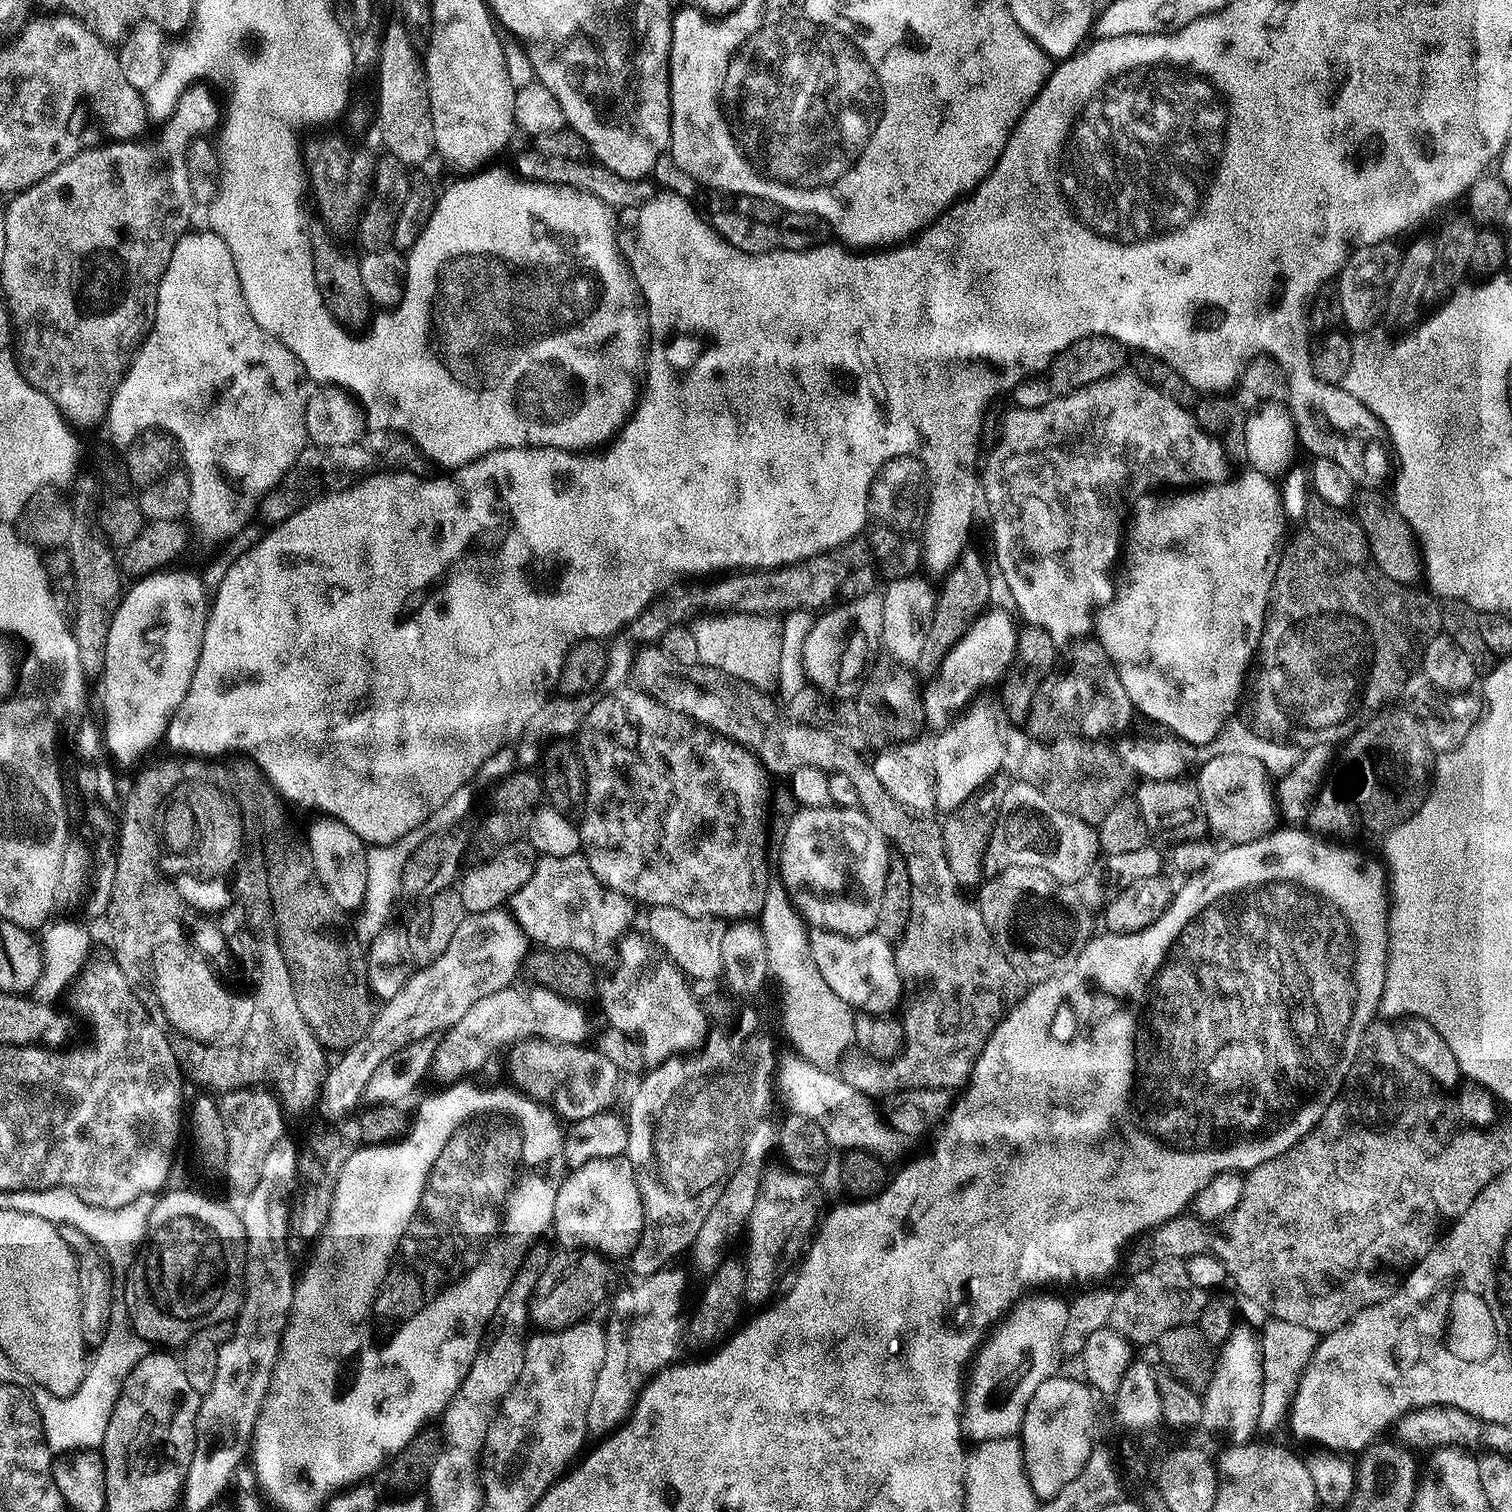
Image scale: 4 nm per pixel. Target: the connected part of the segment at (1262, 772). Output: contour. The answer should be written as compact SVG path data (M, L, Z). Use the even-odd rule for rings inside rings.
M1234 750L1222 752L1201 766L1200 777L1195 777L1194 783L1200 789L1200 805L1208 819L1209 829L1213 833L1217 832L1218 835L1225 836L1229 845L1249 844L1261 840L1277 827L1277 793L1274 791L1274 784L1266 766L1258 762L1258 758L1249 758L1248 755L1238 754Z

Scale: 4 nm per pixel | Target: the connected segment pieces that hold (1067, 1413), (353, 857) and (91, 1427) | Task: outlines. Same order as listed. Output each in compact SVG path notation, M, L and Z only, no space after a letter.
M1063 1374L1051 1376L1034 1390L1018 1439L1024 1445L1024 1465L1037 1501L1054 1499L1086 1466L1094 1447L1095 1398L1093 1389L1083 1379L1071 1380Z
M327 814L316 817L306 832L306 843L319 881L338 906L345 910L361 907L366 884L366 845L345 823Z
M101 1354L98 1368L98 1372L88 1378L88 1384L84 1384L84 1392L80 1392L76 1400L68 1400L68 1404L52 1404L52 1400L44 1400L44 1408L39 1410L40 1421L43 1422L44 1440L54 1454L96 1450L103 1445L110 1414L113 1413L124 1380L130 1371L124 1370L124 1374L114 1374L114 1358L110 1360L110 1354Z

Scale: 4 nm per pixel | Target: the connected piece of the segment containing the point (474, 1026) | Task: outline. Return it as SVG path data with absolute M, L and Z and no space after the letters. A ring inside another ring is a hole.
M513 986L503 988L494 994L486 994L458 1019L456 1025L445 1031L440 1036L440 1045L434 1052L431 1075L436 1075L441 1080L441 1085L451 1086L457 1082L463 1081L471 1072L476 1072L500 1047L511 1045L517 1040L525 1038L543 1038L553 1040L559 1044L579 1044L583 1045L588 1036L588 1016L583 1012L585 1010L579 1003L572 1003L564 997L560 997L550 990L537 986L527 986L528 988L519 988Z

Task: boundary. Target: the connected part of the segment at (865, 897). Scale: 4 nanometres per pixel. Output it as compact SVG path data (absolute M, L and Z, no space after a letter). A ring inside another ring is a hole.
M856 806L801 807L791 817L778 846L778 879L786 886L793 908L812 928L825 928L843 936L864 936L875 929L886 885L890 845L867 813Z

